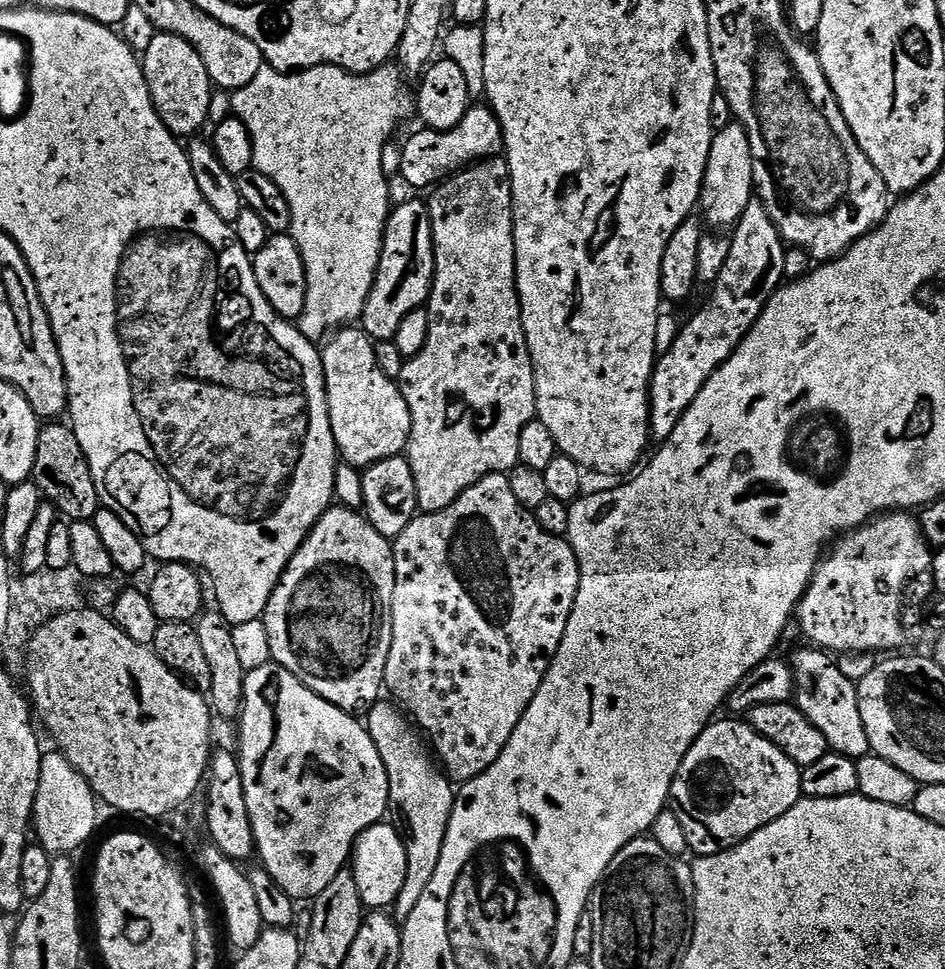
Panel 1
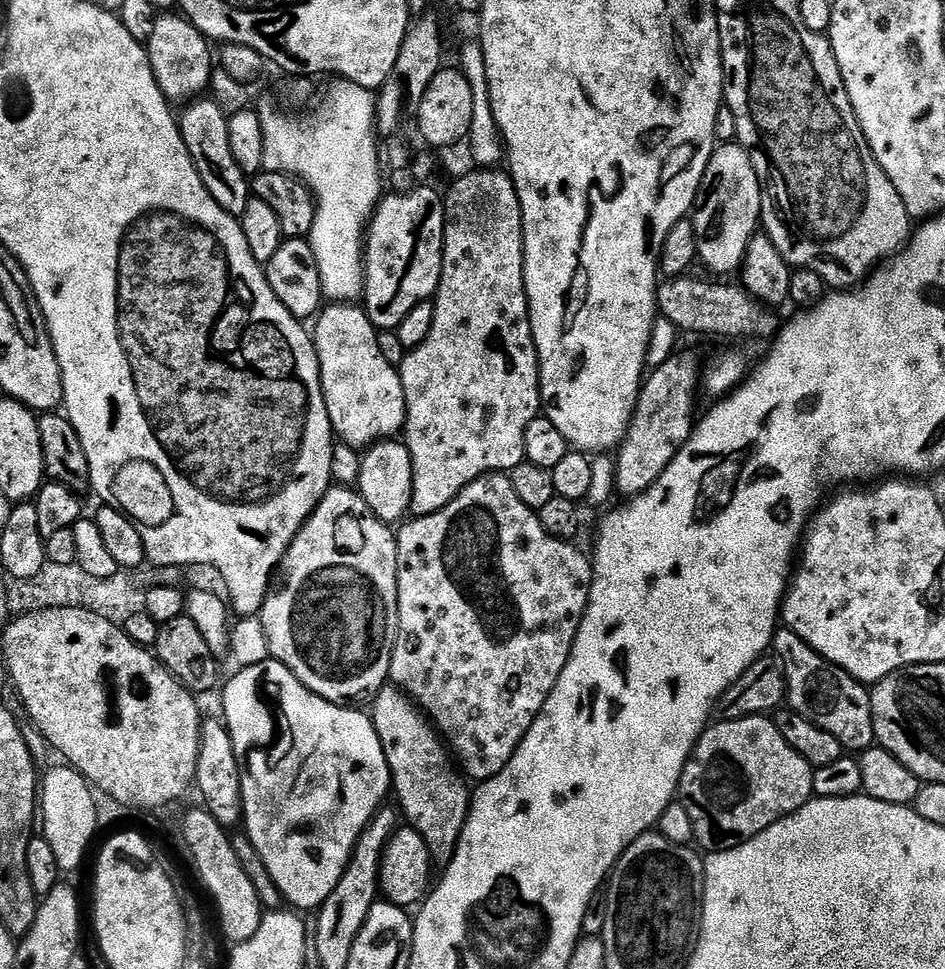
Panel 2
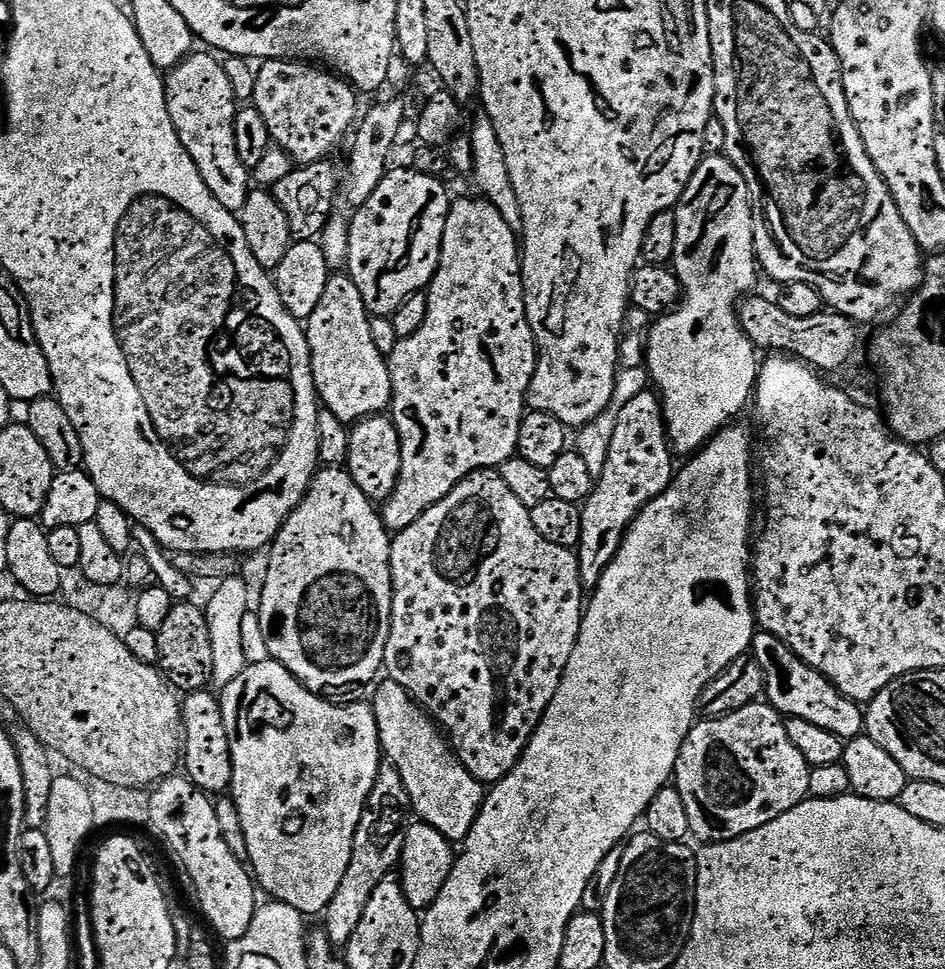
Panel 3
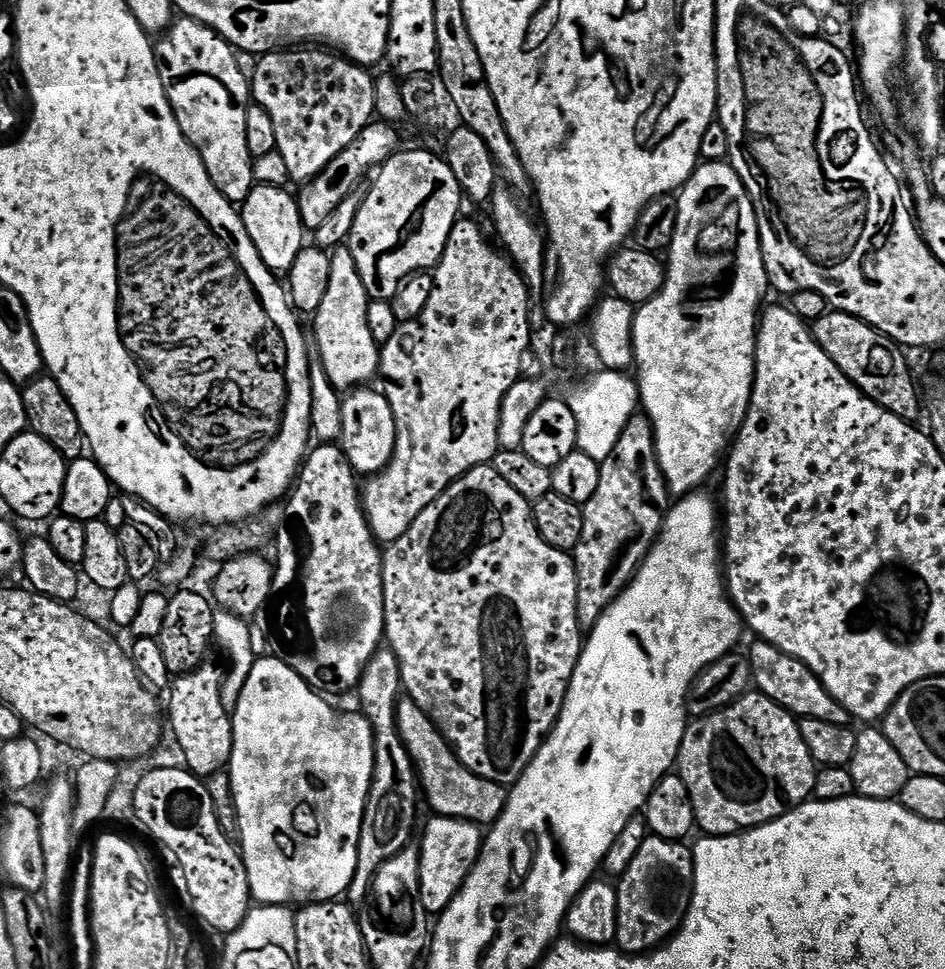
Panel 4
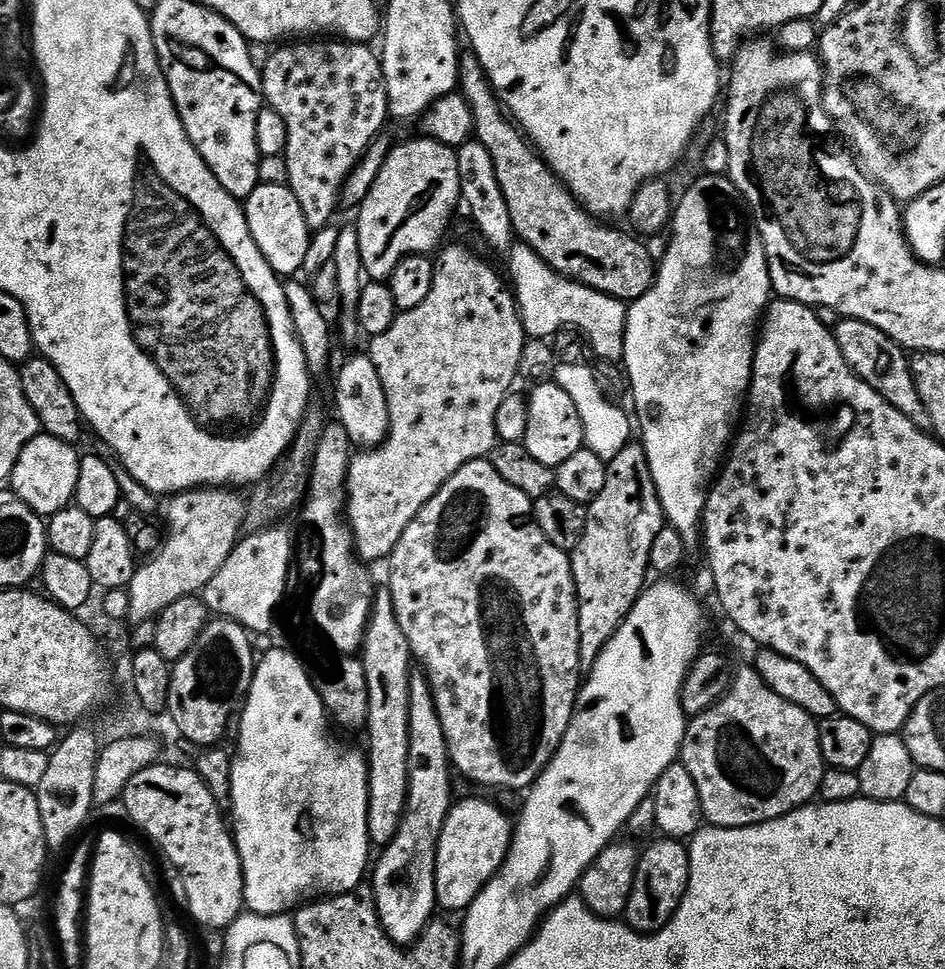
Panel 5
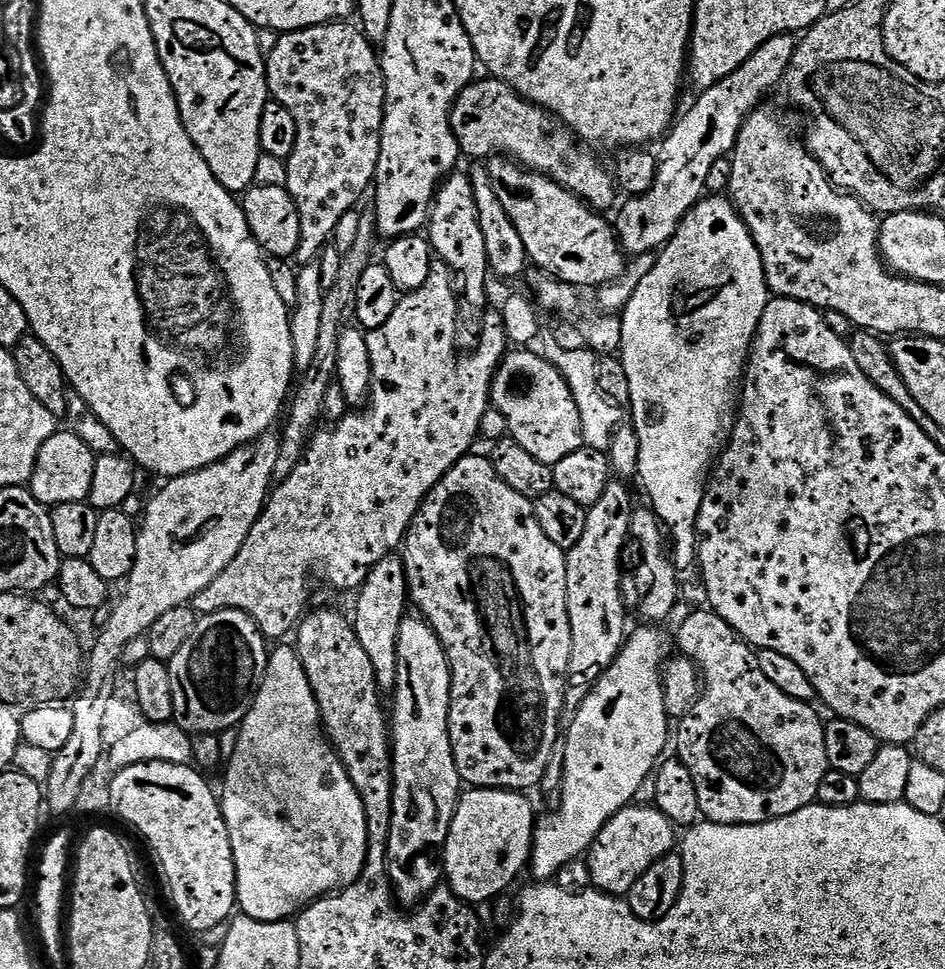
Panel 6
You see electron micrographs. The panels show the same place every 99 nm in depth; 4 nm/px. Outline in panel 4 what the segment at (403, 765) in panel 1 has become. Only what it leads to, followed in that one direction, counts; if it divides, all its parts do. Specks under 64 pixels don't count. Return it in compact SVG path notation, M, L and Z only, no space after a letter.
M401 699L396 707L396 725L400 737L416 768L422 796L428 799L431 810L437 816L449 816L455 820L468 820L472 824L491 826L504 813L508 805L509 789L498 782L490 782L474 774L456 756L456 751L448 743L440 729L414 701Z

